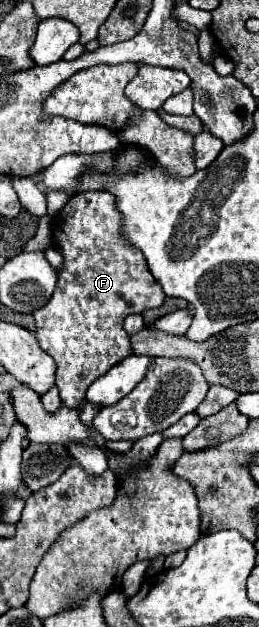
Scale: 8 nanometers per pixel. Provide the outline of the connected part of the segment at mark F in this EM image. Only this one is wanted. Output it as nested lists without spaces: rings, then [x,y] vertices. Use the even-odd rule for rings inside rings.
[[[83,191],[75,193],[67,205],[51,217],[51,233],[55,247],[63,253],[65,267],[59,271],[59,281],[51,301],[33,313],[35,317],[35,337],[39,347],[51,355],[57,363],[57,389],[65,407],[81,407],[89,385],[105,375],[113,365],[129,357],[131,343],[129,335],[123,329],[123,319],[133,313],[143,313],[145,309],[161,307],[165,297],[159,289],[159,283],[151,277],[145,267],[143,255],[139,255],[123,237],[121,237],[121,213],[115,209],[115,197],[107,191]]]

